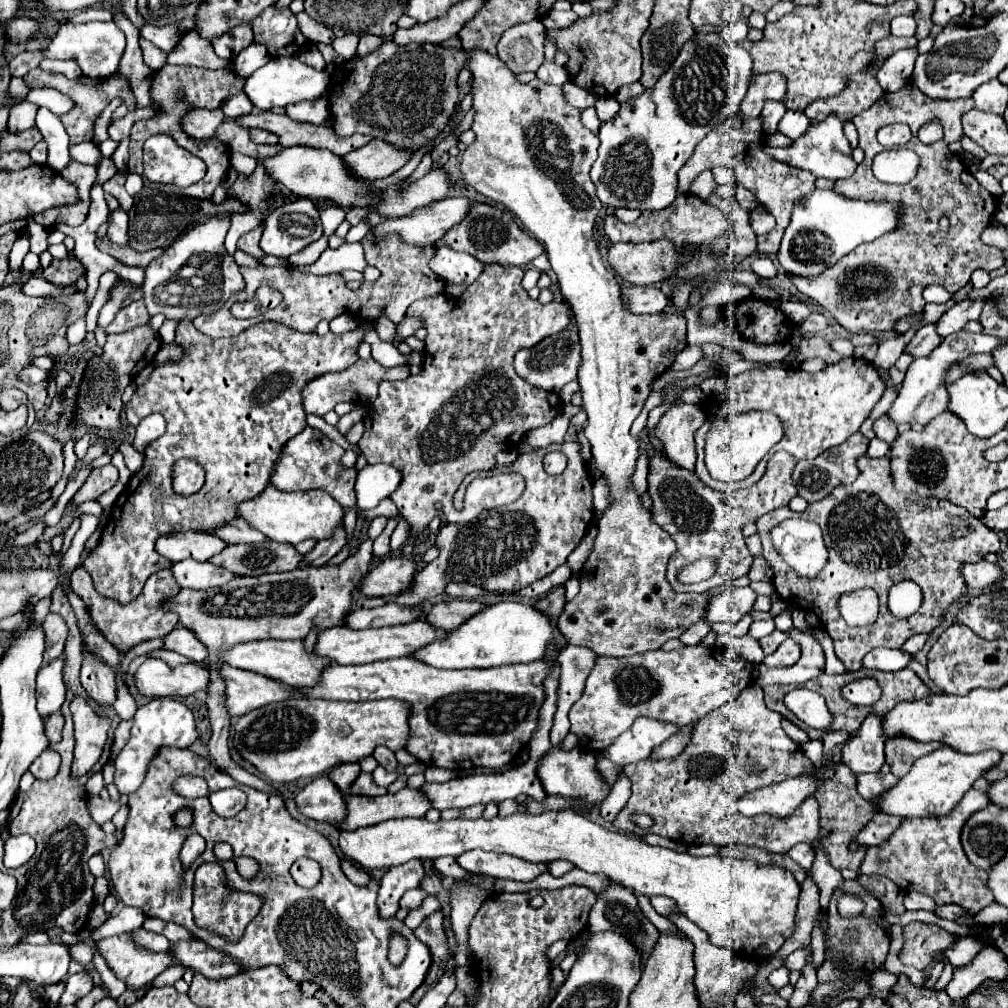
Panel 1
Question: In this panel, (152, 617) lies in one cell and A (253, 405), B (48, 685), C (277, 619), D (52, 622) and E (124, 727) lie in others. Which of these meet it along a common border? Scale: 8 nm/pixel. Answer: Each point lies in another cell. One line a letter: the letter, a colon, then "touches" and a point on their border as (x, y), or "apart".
A: touches (116, 599)
B: apart
C: touches (170, 609)
D: apart
E: apart

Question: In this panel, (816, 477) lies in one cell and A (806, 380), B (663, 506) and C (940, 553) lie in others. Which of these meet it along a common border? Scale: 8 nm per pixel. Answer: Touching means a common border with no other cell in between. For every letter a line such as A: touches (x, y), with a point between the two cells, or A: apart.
A: touches (829, 448)
B: touches (792, 477)
C: touches (858, 470)

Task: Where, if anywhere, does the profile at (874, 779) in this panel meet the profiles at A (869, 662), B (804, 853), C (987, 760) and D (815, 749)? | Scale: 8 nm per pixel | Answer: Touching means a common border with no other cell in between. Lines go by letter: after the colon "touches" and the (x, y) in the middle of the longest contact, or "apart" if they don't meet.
A: apart
B: apart
C: touches (885, 790)
D: apart

